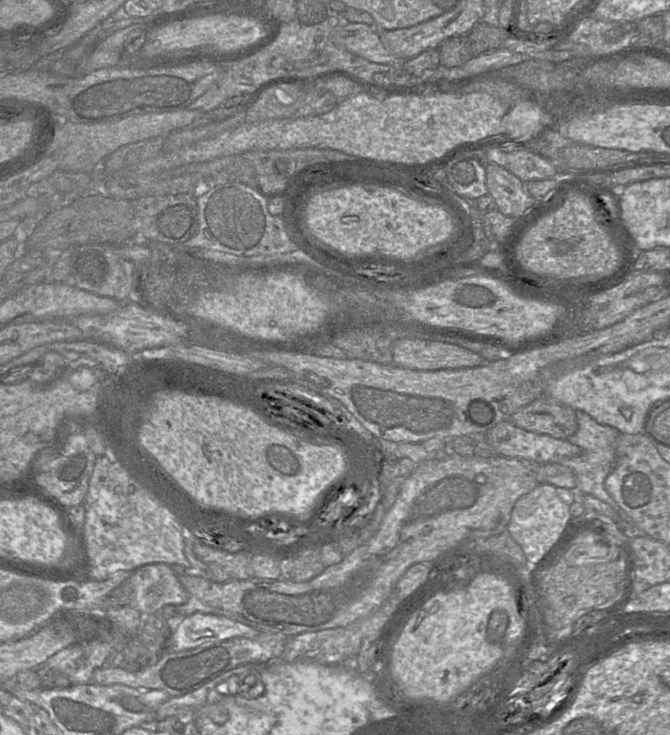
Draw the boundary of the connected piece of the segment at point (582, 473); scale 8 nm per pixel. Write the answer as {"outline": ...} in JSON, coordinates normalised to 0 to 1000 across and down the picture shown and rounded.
{"outline":[[[858,558],[858,563],[863,584],[846,599],[855,605],[863,607],[867,611],[867,618],[831,629],[852,638],[861,652],[861,667],[864,671],[860,671],[858,682],[869,684],[869,673],[881,672],[909,686],[931,709],[945,712],[939,701],[921,686],[901,663],[904,649],[918,635],[919,600],[925,589],[910,580],[894,577],[870,559]]]}

